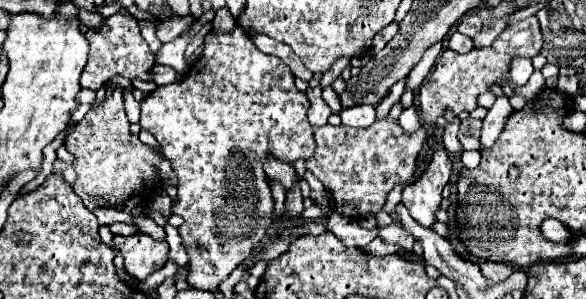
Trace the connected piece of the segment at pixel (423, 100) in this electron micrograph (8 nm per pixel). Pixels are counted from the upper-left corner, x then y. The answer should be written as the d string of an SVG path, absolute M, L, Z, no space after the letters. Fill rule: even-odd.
M529 16L521 22L507 26L497 38L495 44L487 48L473 48L467 54L459 54L451 48L445 48L435 70L419 88L419 118L425 124L435 124L439 116L451 112L459 116L461 112L473 112L477 108L477 98L483 92L489 92L491 86L501 86L509 78L511 62L515 58L533 58L541 50L541 28L535 16Z

